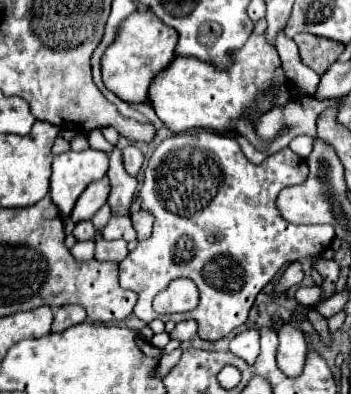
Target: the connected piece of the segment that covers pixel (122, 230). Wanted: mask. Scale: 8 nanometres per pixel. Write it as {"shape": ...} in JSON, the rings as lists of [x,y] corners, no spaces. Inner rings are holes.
{"shape":[[[110,217],[106,227],[102,229],[102,239],[124,239],[124,241],[134,241],[136,231],[132,227],[130,217]]]}

